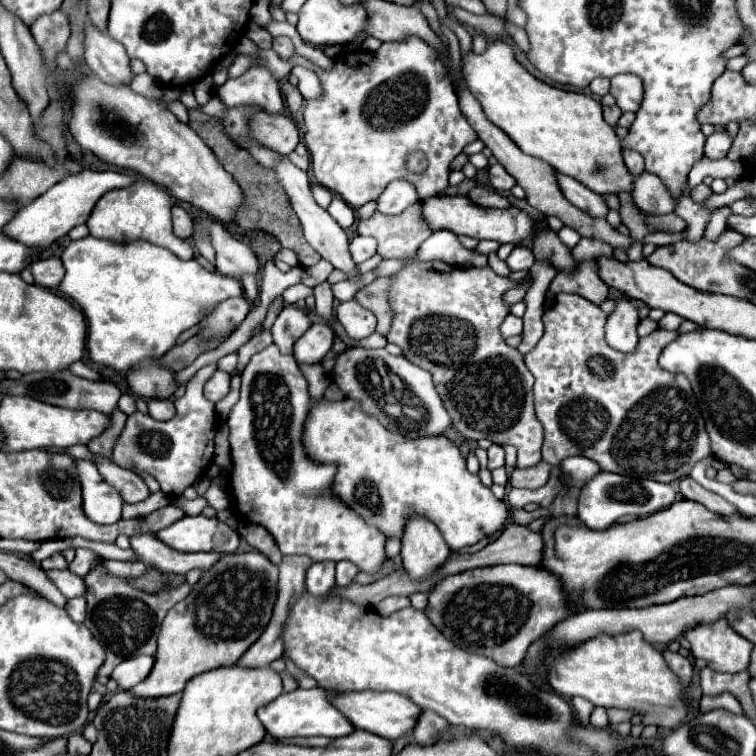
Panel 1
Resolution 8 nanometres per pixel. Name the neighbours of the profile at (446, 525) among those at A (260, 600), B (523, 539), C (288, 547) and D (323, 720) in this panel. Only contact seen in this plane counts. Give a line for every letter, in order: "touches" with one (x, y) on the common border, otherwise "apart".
A: apart
B: touches (501, 529)
C: touches (333, 479)
D: apart

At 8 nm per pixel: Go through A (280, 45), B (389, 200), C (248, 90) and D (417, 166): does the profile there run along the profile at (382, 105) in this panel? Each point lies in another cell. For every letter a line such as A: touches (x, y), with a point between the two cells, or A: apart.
A: touches (280, 56)
B: touches (406, 181)
C: touches (262, 67)
D: touches (407, 159)

